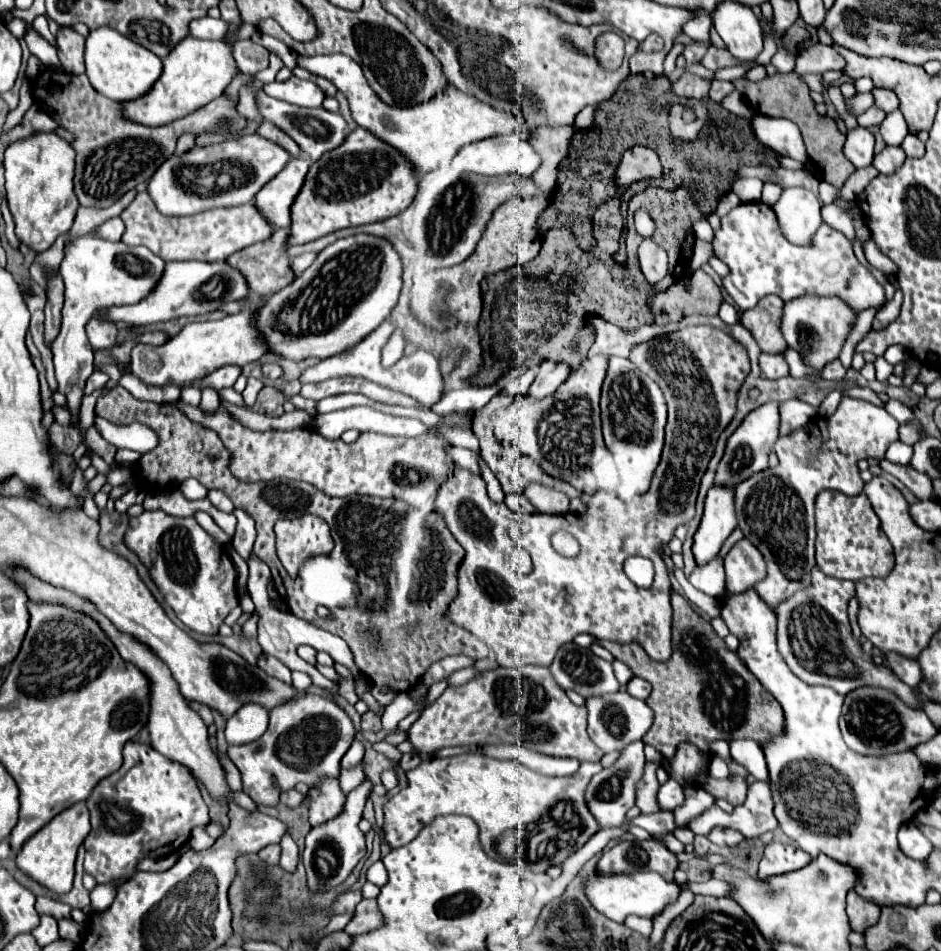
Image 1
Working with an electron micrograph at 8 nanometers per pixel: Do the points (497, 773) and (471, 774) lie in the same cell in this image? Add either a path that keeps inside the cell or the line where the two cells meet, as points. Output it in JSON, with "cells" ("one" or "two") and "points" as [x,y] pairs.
{"cells":"one","points":[[484,775]]}

